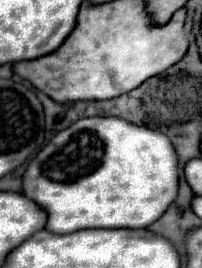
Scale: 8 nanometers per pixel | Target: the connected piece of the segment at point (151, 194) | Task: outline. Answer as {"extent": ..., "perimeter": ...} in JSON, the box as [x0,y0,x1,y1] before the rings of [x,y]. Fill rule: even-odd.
{"extent":[23,117,177,233],"perimeter":[[[87,117],[59,131],[35,155],[23,175],[23,193],[49,213],[49,231],[73,233],[77,229],[145,229],[153,225],[177,197],[177,165],[177,151],[171,139],[161,135],[161,131],[125,123],[125,119],[117,117]]]}

